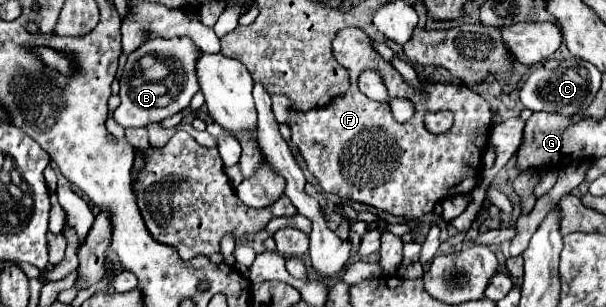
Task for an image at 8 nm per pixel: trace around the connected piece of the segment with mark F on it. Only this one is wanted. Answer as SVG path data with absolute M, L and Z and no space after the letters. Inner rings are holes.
M341 29L335 35L335 39L333 39L333 55L335 55L337 63L343 65L349 71L351 87L349 87L347 93L335 97L325 107L311 109L311 111L289 109L291 103L289 103L289 99L285 95L273 95L271 97L271 101L273 101L271 109L275 113L277 123L291 127L291 141L297 145L301 157L307 163L307 169L313 173L313 177L317 179L317 183L321 185L323 191L335 193L335 195L339 195L343 199L351 199L351 201L359 201L359 203L371 205L371 207L375 207L379 211L385 211L385 213L391 213L391 215L419 219L421 215L431 213L435 209L435 205L441 203L441 199L471 193L479 185L479 179L483 175L481 157L483 157L483 153L487 149L489 131L491 131L491 105L473 87L467 87L463 83L461 85L445 85L445 83L433 83L433 81L427 83L427 79L421 79L421 89L411 87L391 67L391 63L385 61L371 47L371 39L361 29ZM363 69L381 71L383 77L385 77L385 85L387 85L389 97L409 99L415 105L415 115L409 121L399 123L391 115L389 103L369 101L357 89L357 75ZM441 109L453 111L455 125L447 133L441 133L441 135L427 133L427 129L421 127L423 125L423 121L421 121L423 115L427 111L441 111ZM367 133L371 133L377 139L363 139Z

